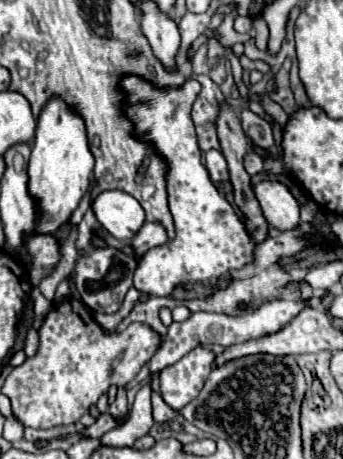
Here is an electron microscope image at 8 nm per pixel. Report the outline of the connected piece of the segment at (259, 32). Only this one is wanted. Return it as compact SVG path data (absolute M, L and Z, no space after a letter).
M262 16L254 18L254 34L256 34L256 46L264 50L266 42L268 42L268 26L266 26Z

